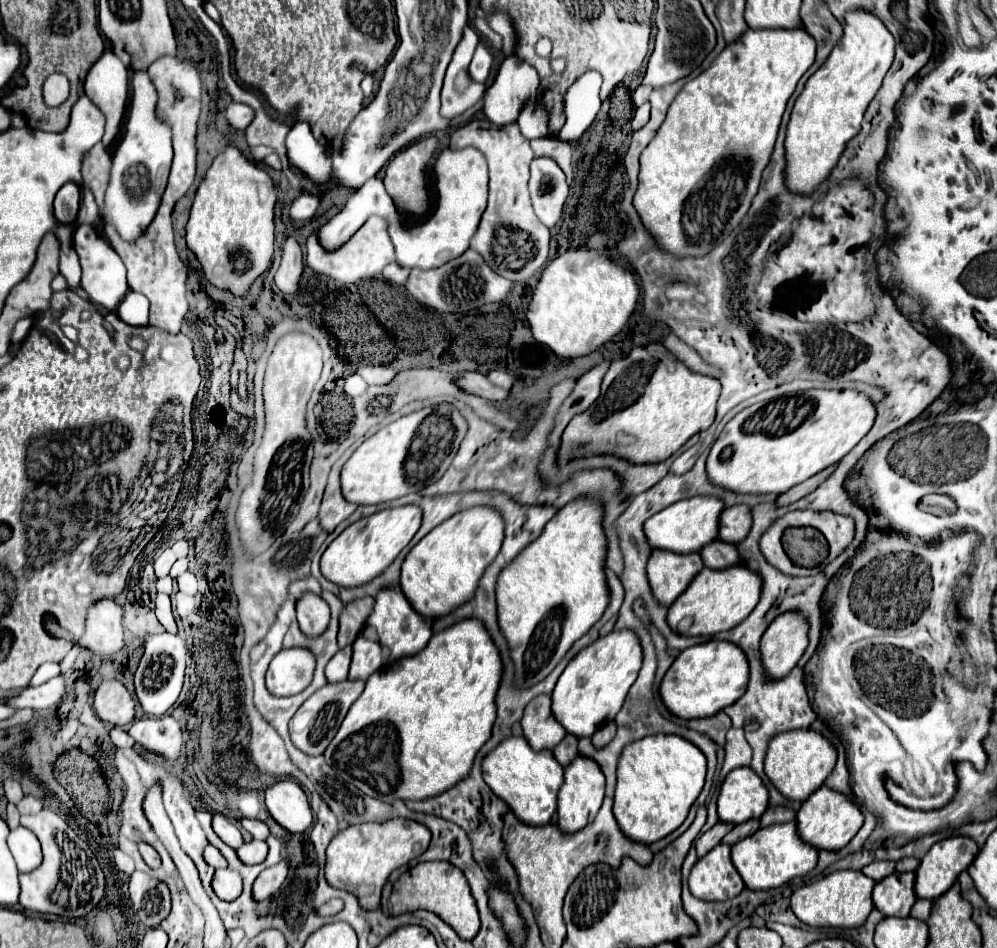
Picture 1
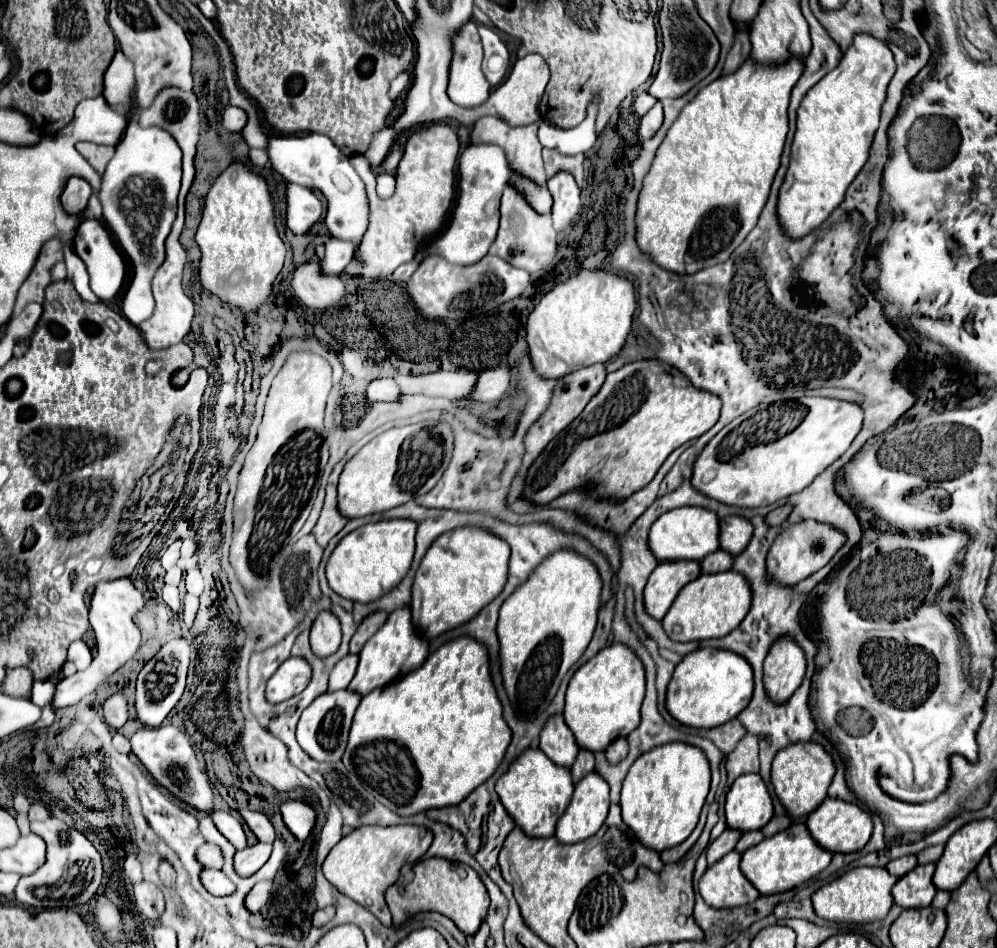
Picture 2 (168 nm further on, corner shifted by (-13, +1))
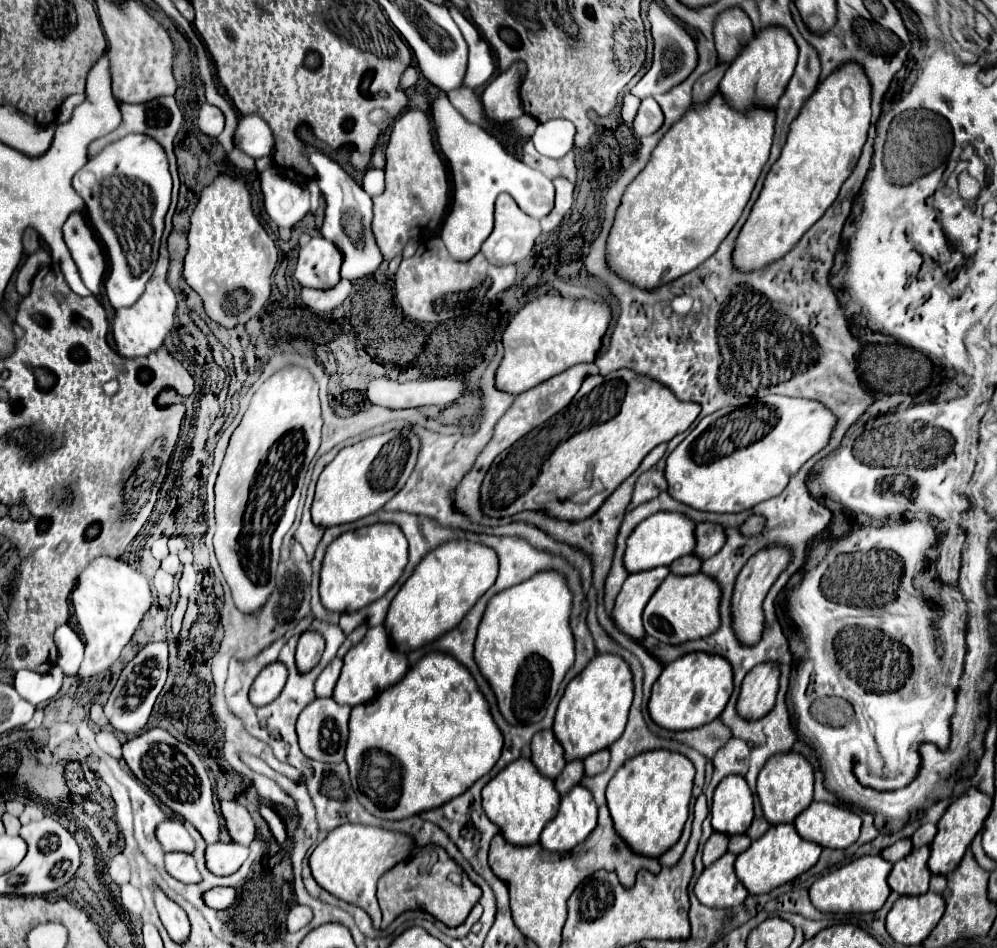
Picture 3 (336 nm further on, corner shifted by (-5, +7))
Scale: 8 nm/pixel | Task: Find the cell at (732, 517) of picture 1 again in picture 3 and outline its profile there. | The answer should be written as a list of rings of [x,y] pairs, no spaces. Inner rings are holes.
[[[704,521],[696,525],[696,549],[694,555],[700,555],[700,559],[708,559],[716,555],[726,543],[726,533],[722,525]]]

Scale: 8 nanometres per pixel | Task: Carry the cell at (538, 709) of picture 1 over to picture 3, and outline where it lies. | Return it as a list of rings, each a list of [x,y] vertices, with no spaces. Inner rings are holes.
[[[542,729],[532,737],[532,761],[538,771],[550,779],[556,779],[556,775],[564,769],[564,747],[552,729]]]

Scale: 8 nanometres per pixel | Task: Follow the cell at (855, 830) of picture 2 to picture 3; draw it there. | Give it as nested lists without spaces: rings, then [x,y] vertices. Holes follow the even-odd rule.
[[[812,801],[794,821],[802,839],[828,849],[846,849],[856,843],[860,837],[860,823],[856,813],[824,801]]]

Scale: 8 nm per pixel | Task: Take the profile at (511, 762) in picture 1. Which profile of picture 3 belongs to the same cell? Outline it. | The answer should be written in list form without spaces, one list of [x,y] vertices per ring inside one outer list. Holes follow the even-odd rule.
[[[520,757],[504,767],[484,789],[482,789],[482,807],[486,815],[500,827],[500,833],[506,841],[514,845],[532,845],[538,843],[544,825],[556,815],[560,805],[560,793],[554,787],[554,781],[538,773],[532,759]]]

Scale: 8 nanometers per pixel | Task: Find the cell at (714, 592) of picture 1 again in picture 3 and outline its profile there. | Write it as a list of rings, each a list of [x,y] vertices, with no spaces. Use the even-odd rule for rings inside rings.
[[[694,573],[684,577],[668,575],[668,579],[664,579],[664,583],[658,587],[658,591],[648,601],[648,607],[644,609],[644,629],[648,635],[666,645],[680,645],[692,639],[708,637],[720,627],[720,599],[720,583],[706,573]]]

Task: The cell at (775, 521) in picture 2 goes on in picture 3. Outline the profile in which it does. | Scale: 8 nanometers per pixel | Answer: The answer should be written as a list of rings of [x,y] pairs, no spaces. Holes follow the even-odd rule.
[[[750,515],[742,525],[740,525],[740,531],[742,535],[758,535],[766,525],[766,519],[762,515]]]

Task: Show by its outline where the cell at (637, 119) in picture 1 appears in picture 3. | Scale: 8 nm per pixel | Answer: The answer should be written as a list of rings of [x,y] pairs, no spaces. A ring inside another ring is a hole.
[[[648,97],[642,101],[640,109],[638,109],[638,115],[634,117],[634,133],[638,137],[644,137],[644,135],[652,135],[654,131],[660,129],[664,121],[664,115],[662,115],[662,109],[660,105]]]

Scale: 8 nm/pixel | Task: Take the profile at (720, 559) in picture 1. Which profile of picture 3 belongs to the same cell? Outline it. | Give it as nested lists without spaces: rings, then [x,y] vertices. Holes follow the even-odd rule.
[[[686,555],[686,557],[680,557],[676,559],[672,565],[670,565],[672,573],[676,575],[692,575],[692,573],[698,573],[702,569],[702,559],[696,557],[696,555]]]

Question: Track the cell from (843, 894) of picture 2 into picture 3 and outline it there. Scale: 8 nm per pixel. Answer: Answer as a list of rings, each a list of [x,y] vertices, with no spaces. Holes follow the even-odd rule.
[[[864,855],[814,881],[810,887],[810,901],[822,913],[874,913],[890,895],[890,887],[886,883],[890,869],[892,865],[880,855]]]

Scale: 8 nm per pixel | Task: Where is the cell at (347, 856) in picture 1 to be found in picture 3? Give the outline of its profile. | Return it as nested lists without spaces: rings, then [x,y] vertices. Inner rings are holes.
[[[340,825],[328,833],[328,837],[312,851],[310,855],[310,869],[314,879],[320,887],[362,907],[370,917],[374,929],[380,929],[380,907],[376,901],[376,883],[378,879],[390,871],[396,863],[400,863],[408,853],[414,849],[414,839],[410,835],[390,831],[384,827],[370,827],[370,825]]]

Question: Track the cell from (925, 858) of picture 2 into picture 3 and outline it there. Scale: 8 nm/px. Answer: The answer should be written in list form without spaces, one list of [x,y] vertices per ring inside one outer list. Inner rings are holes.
[[[932,823],[922,825],[922,827],[912,835],[912,845],[914,845],[914,849],[918,849],[920,845],[930,845],[932,839],[934,839],[934,835],[936,835],[936,825],[932,825]]]

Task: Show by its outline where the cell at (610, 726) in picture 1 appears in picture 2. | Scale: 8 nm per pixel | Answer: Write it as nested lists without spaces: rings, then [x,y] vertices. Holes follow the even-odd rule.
[[[616,739],[616,741],[606,749],[606,761],[608,761],[610,765],[614,765],[614,763],[622,761],[622,759],[626,757],[626,753],[628,753],[628,743],[626,743],[626,739]]]

